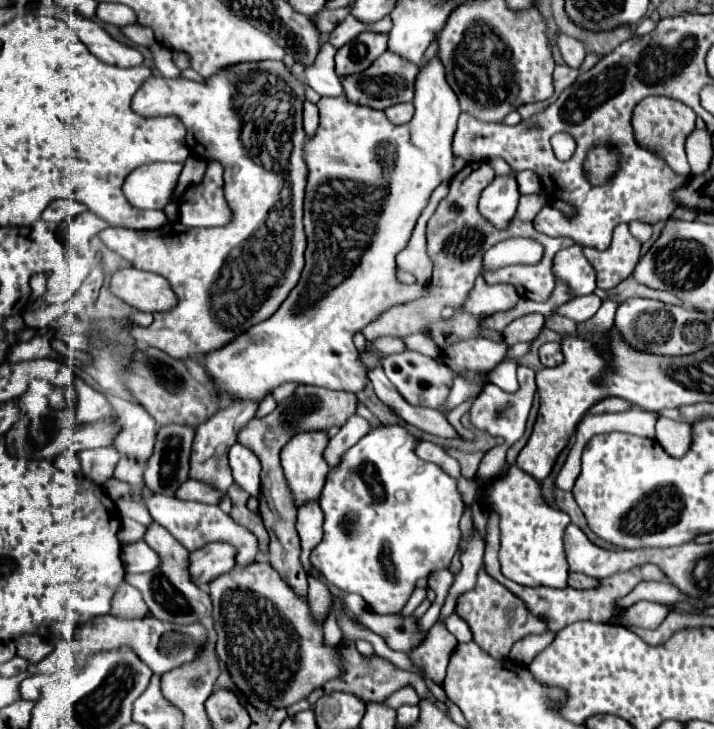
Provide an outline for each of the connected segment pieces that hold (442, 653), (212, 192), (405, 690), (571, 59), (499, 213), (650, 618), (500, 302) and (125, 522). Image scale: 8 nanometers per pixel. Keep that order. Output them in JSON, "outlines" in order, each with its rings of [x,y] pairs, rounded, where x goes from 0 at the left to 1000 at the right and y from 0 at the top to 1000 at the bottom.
{"outlines":[[[[609,853],[595,881],[587,889],[576,892],[573,905],[595,930],[618,941],[623,930],[629,900],[637,892],[637,886],[640,886],[640,878],[634,875],[634,870],[629,870],[618,853]]],[[[290,222],[284,247],[256,263],[251,274],[254,307],[262,313],[315,310],[324,299],[321,283],[312,283],[312,225]]],[[[567,941],[550,951],[536,963],[541,968],[557,973],[563,967],[584,967],[588,962],[584,951],[576,941]]],[[[786,47],[786,49],[780,52],[780,63],[783,63],[786,74],[789,74],[789,82],[791,82],[800,93],[814,93],[817,82],[819,82],[819,77],[822,77],[822,66],[819,66],[819,60],[817,60],[814,55]]],[[[721,236],[710,239],[710,241],[696,241],[674,266],[671,274],[671,291],[690,305],[690,310],[704,313],[713,310],[721,288],[724,288],[724,277],[727,277],[727,261],[724,261],[724,247],[721,247]]],[[[892,826],[889,831],[878,834],[873,853],[898,859],[898,861],[920,861],[937,842],[934,829],[917,829],[917,826]]],[[[674,381],[665,387],[657,401],[648,425],[662,433],[688,433],[699,425],[716,425],[724,417],[727,406],[713,390],[682,390]]],[[[172,711],[169,713],[169,727],[167,727],[167,741],[169,746],[181,746],[181,743],[195,743],[203,735],[203,722],[197,722],[195,716],[183,713],[183,711]]]]}

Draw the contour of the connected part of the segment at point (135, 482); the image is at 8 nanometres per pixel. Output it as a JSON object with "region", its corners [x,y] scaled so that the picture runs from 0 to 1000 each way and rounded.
{"region":[[[169,628],[158,656],[178,661],[183,669],[195,669],[200,664],[200,645],[197,639],[192,639],[192,634],[181,634],[181,628]]]}

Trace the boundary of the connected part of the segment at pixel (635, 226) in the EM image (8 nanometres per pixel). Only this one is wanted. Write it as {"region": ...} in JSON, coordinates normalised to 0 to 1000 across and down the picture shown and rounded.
{"region":[[[881,305],[881,313],[884,313],[884,321],[887,321],[892,329],[898,329],[898,332],[906,332],[906,329],[912,326],[912,321],[915,321],[912,310],[906,310],[906,307],[901,307],[901,305]]]}

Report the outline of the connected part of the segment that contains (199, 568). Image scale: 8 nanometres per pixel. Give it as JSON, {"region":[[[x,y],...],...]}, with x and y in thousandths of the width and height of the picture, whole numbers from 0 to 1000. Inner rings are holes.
{"region":[[[296,743],[268,757],[265,782],[268,782],[270,798],[282,809],[290,809],[298,793],[321,785],[329,776],[329,763],[332,763],[332,754],[318,743]]]}

